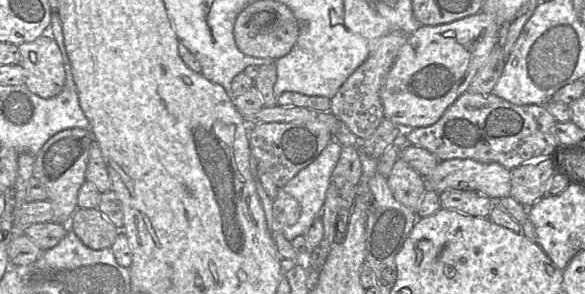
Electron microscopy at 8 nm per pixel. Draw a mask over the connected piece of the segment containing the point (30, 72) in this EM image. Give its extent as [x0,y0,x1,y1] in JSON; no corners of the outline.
[17,27,66,99]

